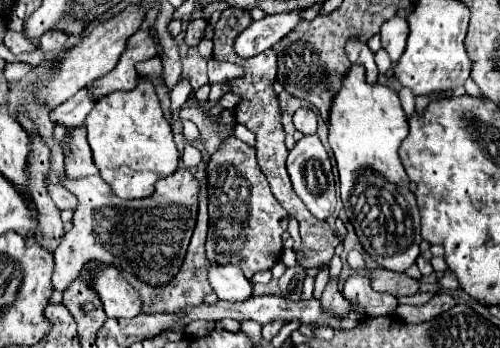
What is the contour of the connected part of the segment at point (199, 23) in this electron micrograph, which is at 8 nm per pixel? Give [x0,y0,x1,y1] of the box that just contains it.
[184,19,206,47]

